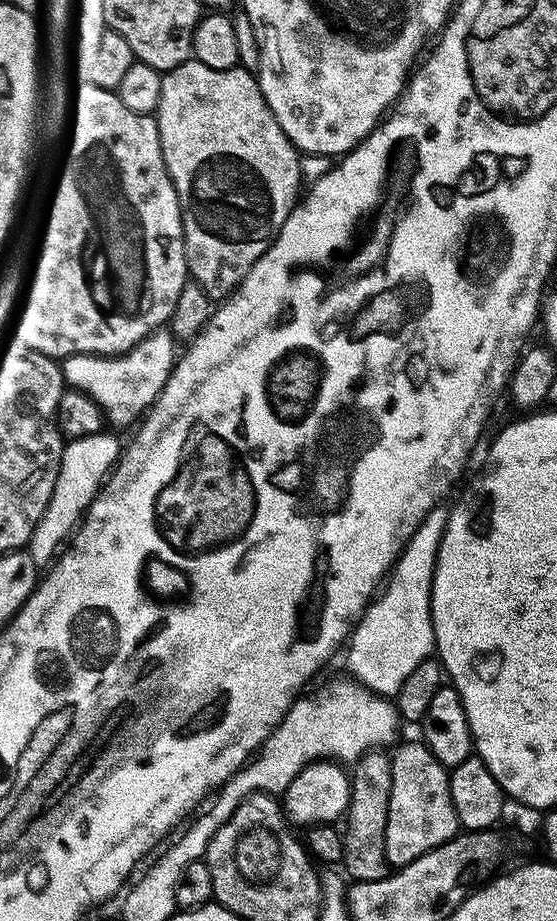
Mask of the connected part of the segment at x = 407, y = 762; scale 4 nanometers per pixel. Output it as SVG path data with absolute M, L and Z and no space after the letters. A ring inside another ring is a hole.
M419 742L420 744L404 744L401 743L395 749L396 753L391 753L390 759L392 762L392 793L390 794L390 818L388 819L388 837L386 838L386 858L389 865L393 869L401 870L410 866L416 859L422 858L424 855L430 854L436 848L448 844L451 840L455 840L457 836L461 835L462 829L460 827L460 819L454 810L454 802L452 801L452 781L450 779L449 769L443 768L439 762L434 758L434 754L429 750L427 743Z

